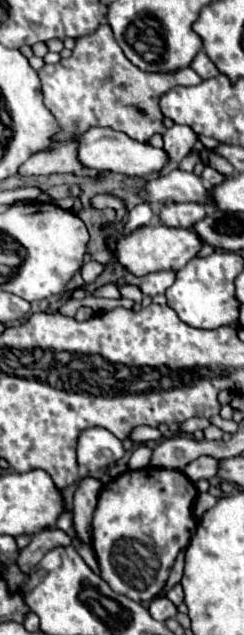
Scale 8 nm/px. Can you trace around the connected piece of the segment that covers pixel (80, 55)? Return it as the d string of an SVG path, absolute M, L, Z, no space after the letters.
M108 23L98 25L98 29L90 35L78 37L68 59L60 59L54 65L44 65L38 71L42 83L44 105L52 111L58 133L54 135L52 149L34 153L28 161L24 161L18 169L20 175L54 175L54 173L70 173L78 177L98 179L106 175L106 171L84 167L78 159L78 141L76 137L84 135L90 127L110 127L126 133L132 139L148 141L154 133L164 133L162 125L164 115L160 111L160 97L168 93L176 85L198 85L202 77L194 69L176 71L176 75L148 75L140 71L136 65L128 63L126 55L120 51L114 41L112 29Z

